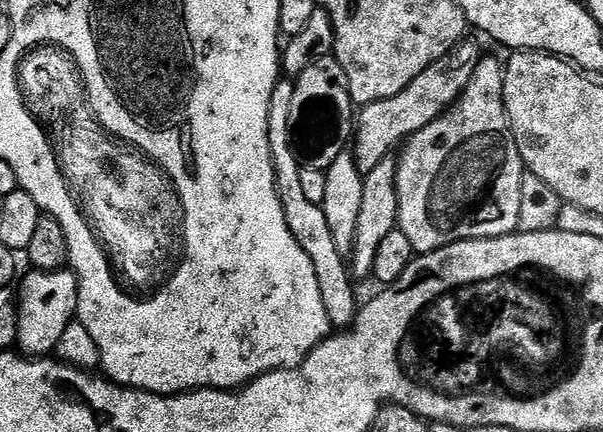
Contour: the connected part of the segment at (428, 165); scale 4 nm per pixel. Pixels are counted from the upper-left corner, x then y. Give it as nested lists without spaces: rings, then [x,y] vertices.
[[[481,56],[478,67],[474,67],[474,75],[470,75],[470,83],[466,83],[466,91],[455,105],[422,131],[408,138],[396,162],[396,190],[398,191],[398,227],[410,239],[413,254],[433,253],[436,249],[444,249],[459,241],[477,241],[487,237],[504,237],[507,233],[519,230],[519,212],[522,206],[522,181],[525,175],[524,160],[518,151],[516,137],[512,134],[512,124],[508,121],[508,112],[504,106],[504,65],[496,57]]]

